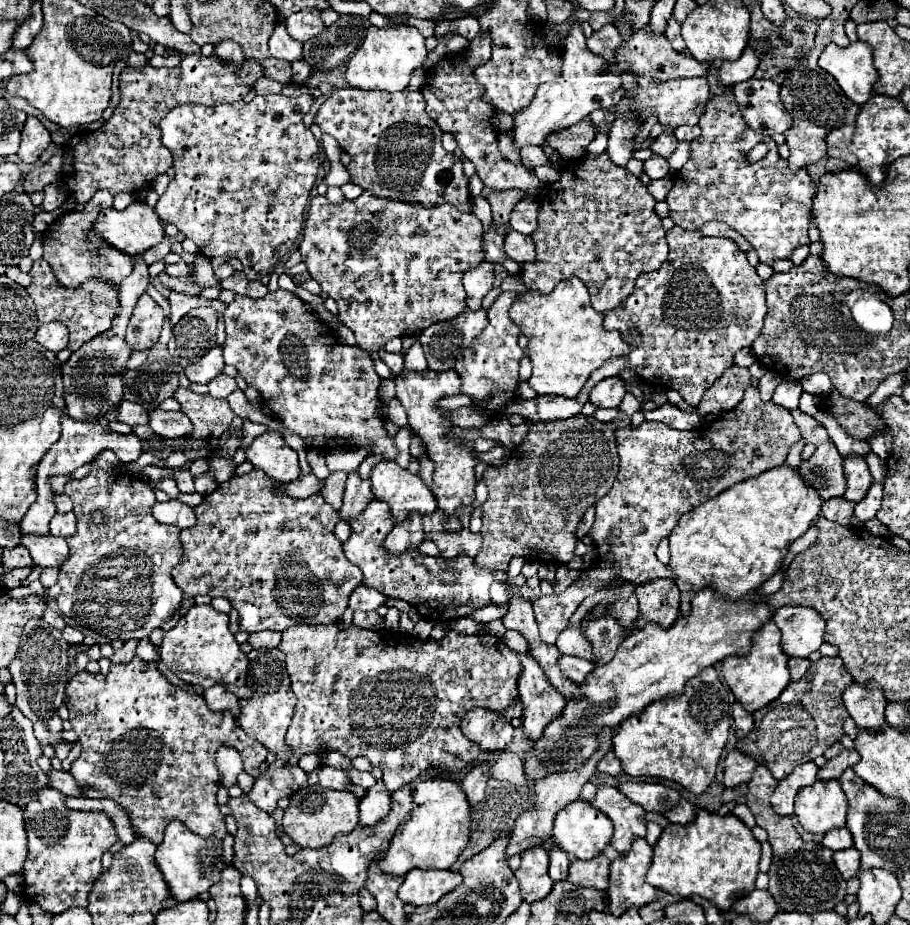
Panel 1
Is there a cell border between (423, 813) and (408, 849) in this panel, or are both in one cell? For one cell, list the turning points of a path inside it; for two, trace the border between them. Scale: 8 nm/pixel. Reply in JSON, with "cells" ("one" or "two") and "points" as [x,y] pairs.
{"cells":"one","points":[[413,831]]}

